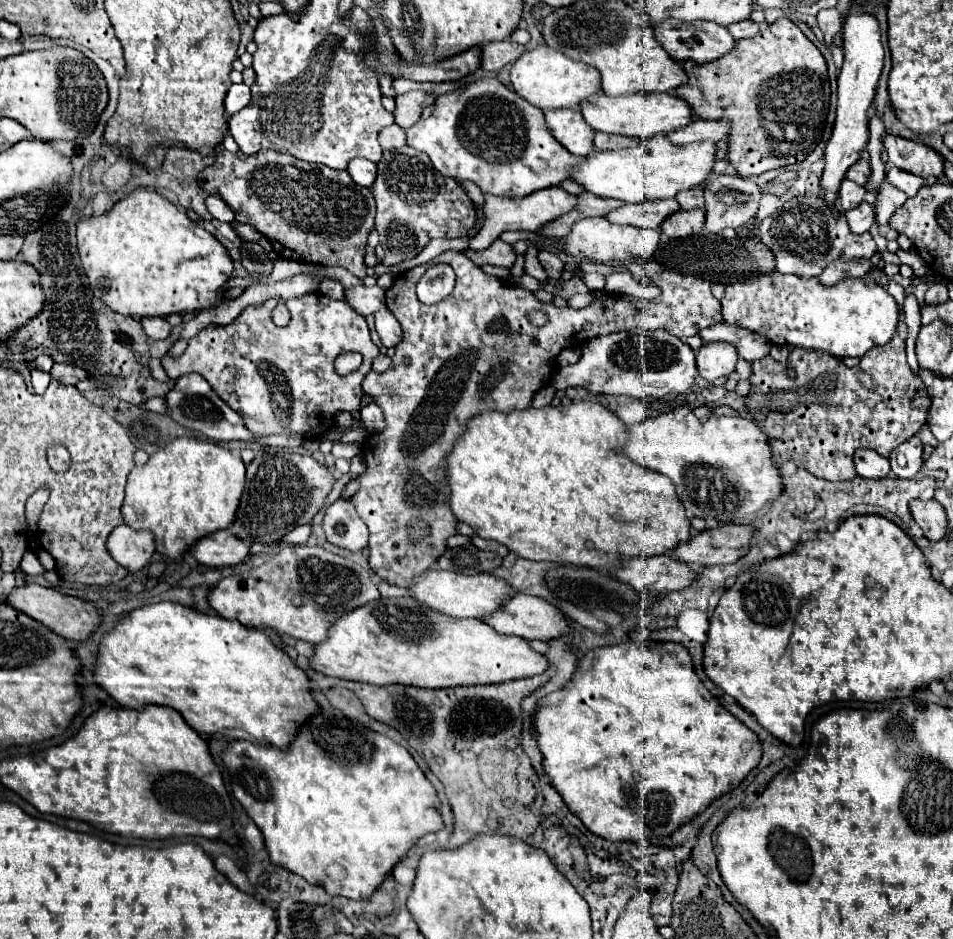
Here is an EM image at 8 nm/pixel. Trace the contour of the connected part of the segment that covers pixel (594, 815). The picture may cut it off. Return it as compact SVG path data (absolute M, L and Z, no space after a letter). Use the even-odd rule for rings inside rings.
M626 639L618 645L590 649L588 653L584 653L580 657L572 679L564 687L542 697L538 701L536 713L534 713L534 739L536 739L538 749L542 753L542 767L550 779L550 785L562 795L568 809L594 835L604 837L608 841L650 841L652 837L672 835L684 821L688 821L696 813L704 811L710 805L710 801L714 801L722 793L728 793L730 789L734 789L758 765L760 755L762 755L760 741L758 741L756 733L752 733L740 719L736 719L730 711L726 711L718 703L718 699L712 697L712 693L702 685L702 681L694 673L690 653L686 651L684 645L674 643L674 641L666 641L666 643L650 641L650 647L644 647L644 645L638 645L636 641L632 643L632 639Z

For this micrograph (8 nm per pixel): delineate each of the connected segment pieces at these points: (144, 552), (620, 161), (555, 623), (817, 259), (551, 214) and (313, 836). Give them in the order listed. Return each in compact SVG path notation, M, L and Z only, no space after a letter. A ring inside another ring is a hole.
M120 525L108 537L108 551L130 573L140 571L156 553L154 535L150 531L136 531L128 525Z
M656 135L638 147L620 151L596 151L570 169L568 179L582 185L596 197L612 197L630 203L674 197L678 191L702 185L714 163L714 141L672 145L666 137Z
M516 593L512 595L498 611L486 615L482 619L486 625L490 625L496 633L502 635L518 635L524 639L538 639L538 641L548 641L554 637L560 637L564 633L568 633L570 625L566 621L566 617L560 613L558 607L554 607L552 603L540 599L540 597L532 597L532 595L524 595L524 593Z
M798 195L782 205L782 209L760 223L760 241L774 253L776 271L814 277L836 259L870 259L876 253L876 243L870 233L854 235L842 213L838 217L826 207L820 195Z
M560 187L540 189L540 191L530 193L528 197L522 197L522 199L484 195L484 207L482 207L484 209L484 221L482 221L482 227L480 227L478 235L470 239L470 249L474 249L474 251L486 249L504 231L532 231L532 233L536 233L542 225L546 225L548 221L554 221L556 217L568 213L574 205L576 205L576 197L566 193Z
M316 713L312 717L308 717L296 737L292 739L292 743L286 749L278 749L278 747L270 747L270 745L256 745L250 741L230 741L222 753L222 761L230 773L230 789L232 795L236 797L236 801L246 809L246 813L250 815L250 819L256 823L256 827L262 831L264 835L264 845L266 851L270 855L270 861L274 865L282 865L288 871L304 877L308 883L312 885L320 885L324 887L330 895L344 895L348 899L368 899L376 887L384 881L386 875L392 873L394 865L406 855L406 851L410 849L412 841L416 841L418 837L430 833L430 831L438 831L442 829L442 817L438 813L438 797L434 787L430 785L430 781L424 777L424 773L420 771L420 767L416 765L416 761L412 759L412 755L408 753L406 747L398 745L396 741L388 739L382 733L376 733L360 723L354 723L346 717L326 717L324 713Z

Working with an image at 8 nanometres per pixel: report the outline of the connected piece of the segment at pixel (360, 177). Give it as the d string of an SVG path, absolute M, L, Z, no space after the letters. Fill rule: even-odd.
M352 159L348 165L348 173L354 179L354 183L372 189L372 183L376 181L376 165L368 159Z

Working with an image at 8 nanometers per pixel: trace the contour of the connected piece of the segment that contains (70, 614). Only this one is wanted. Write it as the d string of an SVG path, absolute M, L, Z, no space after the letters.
M36 583L14 587L12 593L6 597L6 603L12 605L16 611L20 609L24 615L36 619L38 623L44 623L44 627L48 627L50 631L54 631L56 635L60 635L60 637L64 637L68 641L84 641L84 639L88 639L88 635L100 623L100 613L92 603L82 601L78 597L64 595L64 593L60 593L56 589L50 589L50 587L36 585Z

